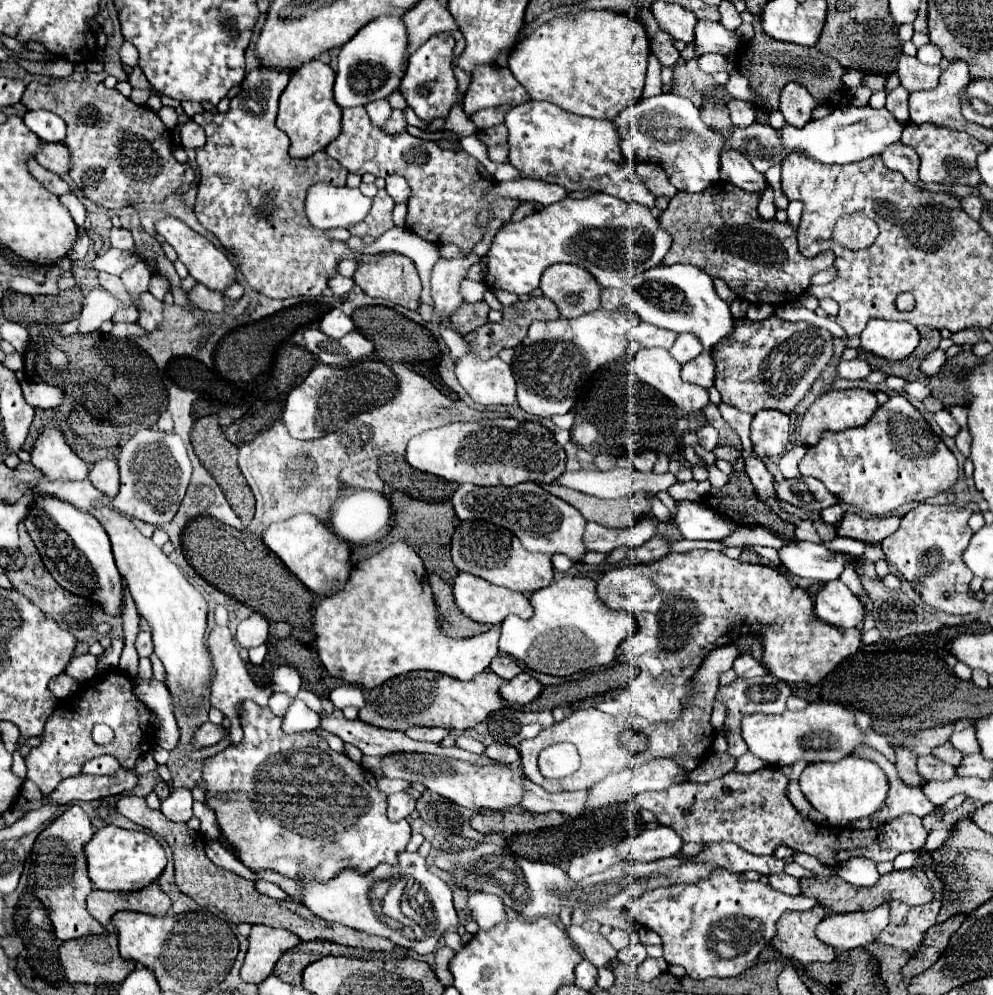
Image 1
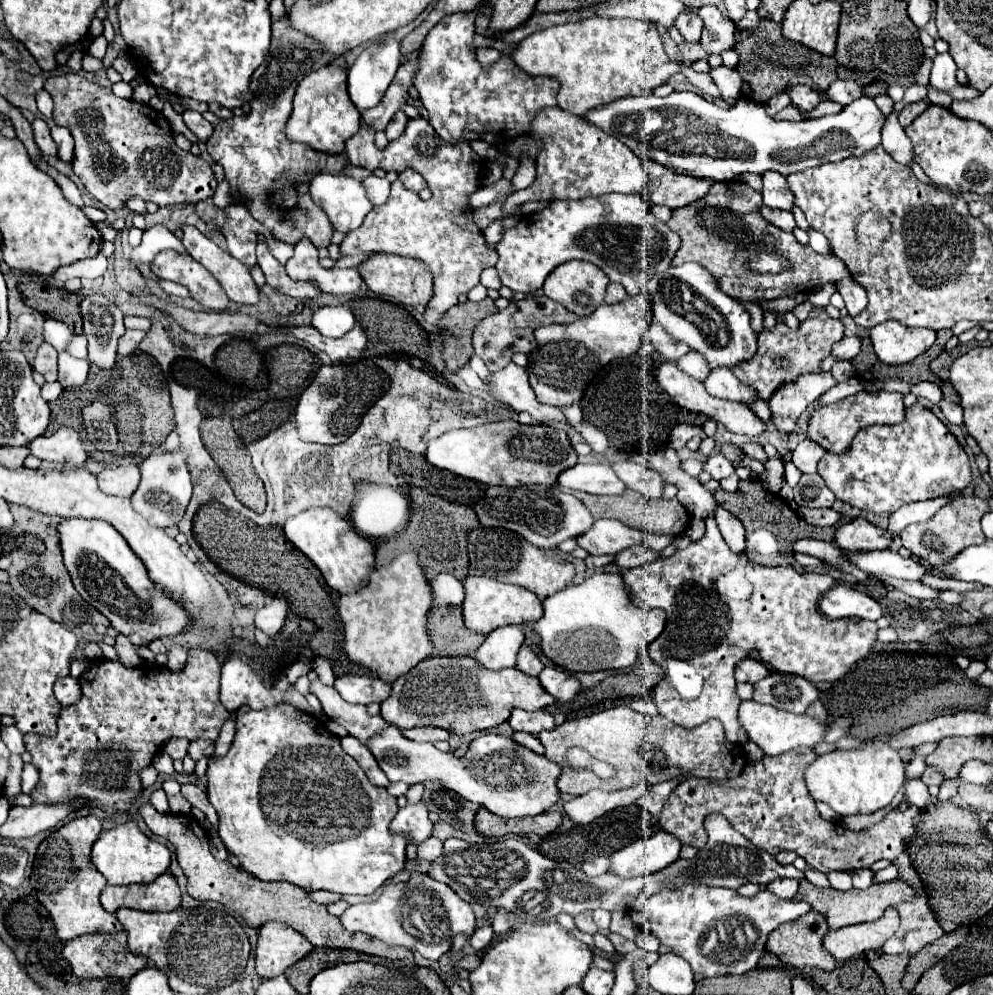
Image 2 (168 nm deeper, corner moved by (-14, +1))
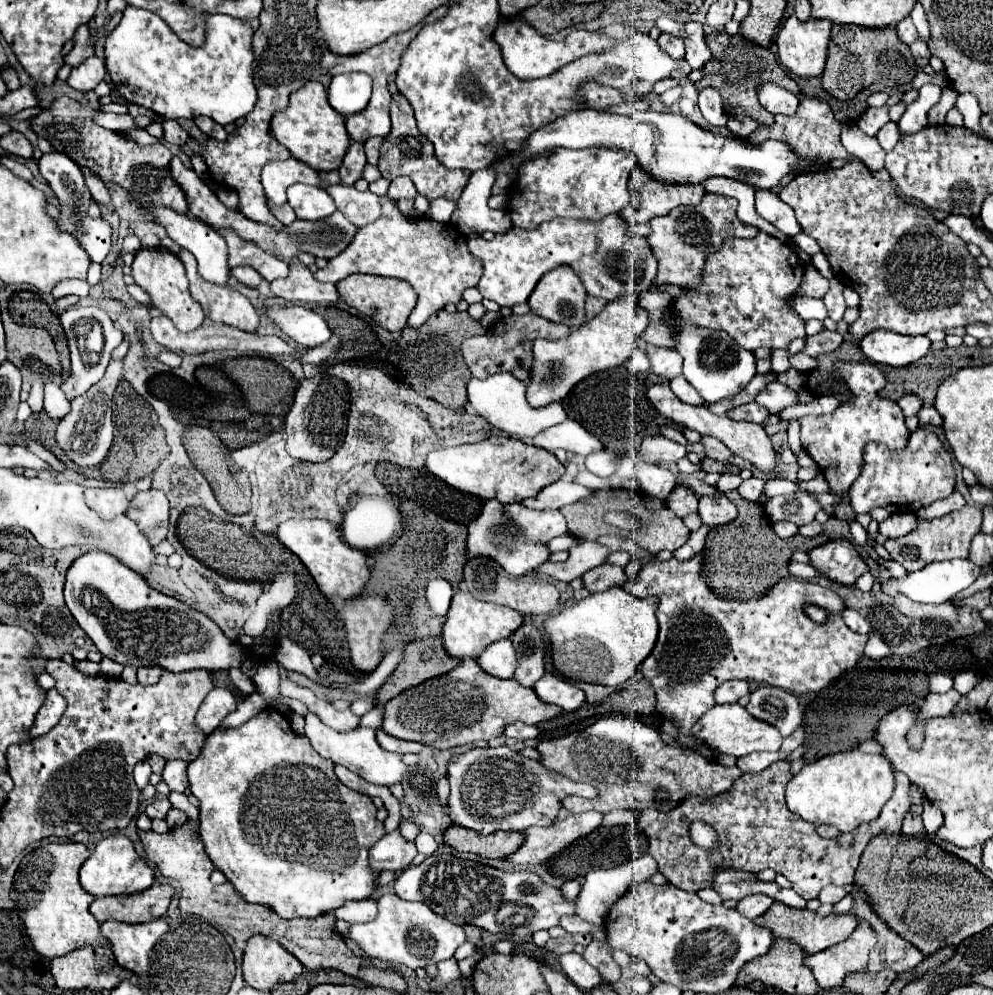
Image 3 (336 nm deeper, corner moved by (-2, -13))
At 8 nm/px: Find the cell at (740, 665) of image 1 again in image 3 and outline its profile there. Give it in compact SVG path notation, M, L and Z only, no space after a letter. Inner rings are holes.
M726 681L716 689L716 703L724 705L724 703L736 703L740 697L750 693L750 685L746 681Z

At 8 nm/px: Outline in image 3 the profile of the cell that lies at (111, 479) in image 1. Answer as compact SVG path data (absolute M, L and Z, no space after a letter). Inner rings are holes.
M118 487L86 489L84 499L86 499L86 505L106 521L114 519L116 515L122 515L126 511L126 507L130 505L126 493Z

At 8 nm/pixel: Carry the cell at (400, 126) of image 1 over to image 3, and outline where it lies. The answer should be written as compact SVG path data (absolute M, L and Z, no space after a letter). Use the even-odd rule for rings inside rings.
M372 137L364 143L364 153L366 153L366 159L370 165L376 165L378 163L378 157L380 157L380 145L382 145L382 137Z

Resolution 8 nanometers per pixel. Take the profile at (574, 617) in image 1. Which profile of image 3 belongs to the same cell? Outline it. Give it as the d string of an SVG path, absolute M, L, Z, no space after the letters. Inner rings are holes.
M612 587L604 593L588 595L576 605L552 615L544 629L552 641L552 659L556 669L572 679L618 687L628 681L636 667L650 655L658 637L656 621L658 599L638 599L624 587Z

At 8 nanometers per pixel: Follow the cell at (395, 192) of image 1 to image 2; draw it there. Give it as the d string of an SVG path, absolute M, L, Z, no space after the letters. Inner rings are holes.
M406 169L406 171L402 171L402 173L400 173L400 181L404 183L406 189L410 189L410 191L414 191L414 193L420 193L420 191L426 187L424 177L422 177L420 173L416 173L414 169Z

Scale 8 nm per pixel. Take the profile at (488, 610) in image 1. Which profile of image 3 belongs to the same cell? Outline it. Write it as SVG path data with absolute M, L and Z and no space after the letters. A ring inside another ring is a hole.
M456 591L452 597L450 611L446 615L446 623L442 627L442 643L444 643L446 653L458 661L468 659L468 657L476 659L490 643L510 637L522 623L524 623L524 615L520 615L518 611L510 607L478 601L470 593Z

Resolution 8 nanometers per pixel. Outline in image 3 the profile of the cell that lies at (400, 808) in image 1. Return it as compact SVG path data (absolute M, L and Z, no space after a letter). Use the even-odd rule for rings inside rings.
M398 831L384 835L372 849L370 849L370 869L372 871L404 871L410 867L412 859L416 857L416 845L406 841Z

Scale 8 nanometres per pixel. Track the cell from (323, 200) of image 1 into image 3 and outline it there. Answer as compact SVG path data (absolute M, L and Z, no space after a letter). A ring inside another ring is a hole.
M294 183L288 187L288 203L292 205L298 219L324 219L336 211L334 199L320 187Z

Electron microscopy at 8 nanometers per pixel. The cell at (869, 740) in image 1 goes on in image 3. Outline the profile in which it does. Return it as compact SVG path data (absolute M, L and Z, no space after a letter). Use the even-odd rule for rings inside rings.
M754 753L754 755L746 755L746 757L740 757L738 759L738 767L744 771L744 773L760 773L764 771L770 763L774 761L780 761L780 759L786 759L788 755L786 753Z

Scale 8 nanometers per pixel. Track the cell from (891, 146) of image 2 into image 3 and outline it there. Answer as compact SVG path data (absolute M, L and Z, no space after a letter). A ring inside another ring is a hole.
M856 123L842 125L842 145L850 155L860 159L870 171L884 169L884 151L874 137L868 137Z

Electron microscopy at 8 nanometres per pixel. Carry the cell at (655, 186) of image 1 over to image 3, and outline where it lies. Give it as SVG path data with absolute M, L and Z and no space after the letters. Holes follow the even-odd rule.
M636 165L630 173L630 193L632 199L620 215L628 225L636 225L648 223L660 215L668 215L670 209L678 205L698 205L704 195L704 187L692 183L658 183Z

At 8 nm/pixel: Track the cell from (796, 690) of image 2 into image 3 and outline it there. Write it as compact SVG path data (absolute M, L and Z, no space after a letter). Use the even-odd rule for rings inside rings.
M764 685L750 695L746 711L760 721L774 725L782 737L792 735L802 723L802 709L798 699L778 687Z

